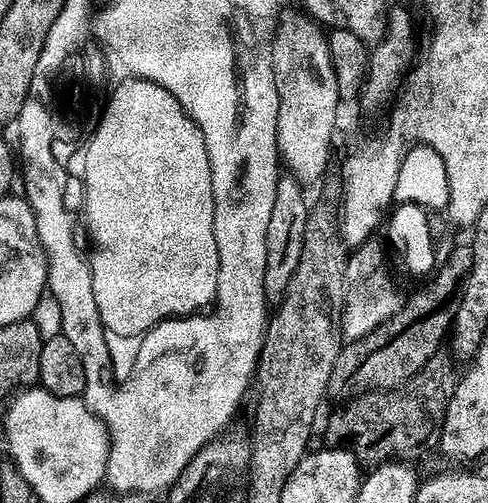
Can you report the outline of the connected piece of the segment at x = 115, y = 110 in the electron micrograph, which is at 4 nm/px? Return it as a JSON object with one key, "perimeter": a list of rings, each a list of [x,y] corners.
{"perimeter":[[[130,69],[116,77],[114,95],[108,97],[106,119],[94,123],[92,141],[80,141],[74,149],[64,149],[60,139],[50,141],[55,166],[63,177],[59,199],[86,247],[84,263],[92,267],[90,290],[98,319],[104,319],[116,333],[128,335],[170,313],[180,327],[188,367],[198,363],[198,357],[186,325],[222,314],[223,270],[222,249],[218,251],[214,237],[210,140],[203,124],[192,123],[190,118],[182,113],[180,97],[172,96],[164,85],[148,83],[139,71]]]}

